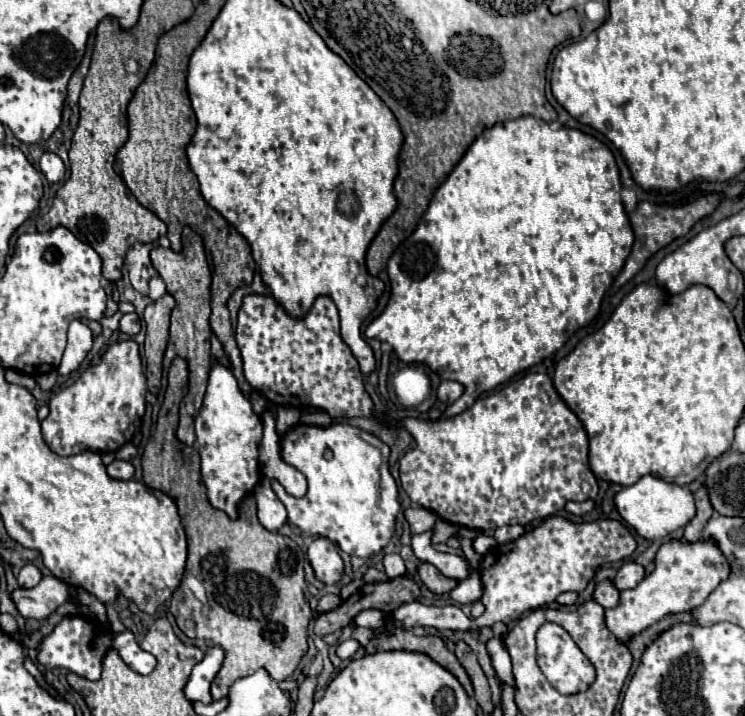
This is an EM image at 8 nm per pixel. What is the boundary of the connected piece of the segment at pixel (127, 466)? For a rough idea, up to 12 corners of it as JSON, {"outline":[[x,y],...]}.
{"outline":[[119,461],[107,465],[113,479],[133,479],[133,465]]}

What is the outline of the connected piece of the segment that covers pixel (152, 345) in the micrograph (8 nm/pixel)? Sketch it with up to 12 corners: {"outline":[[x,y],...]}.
{"outline":[[167,293],[145,309],[145,361],[151,391],[161,361],[175,299]]}

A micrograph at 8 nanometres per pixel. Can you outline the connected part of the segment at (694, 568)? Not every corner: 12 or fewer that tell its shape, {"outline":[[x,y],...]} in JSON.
{"outline":[[711,541],[663,543],[605,625],[627,645],[727,579]]}

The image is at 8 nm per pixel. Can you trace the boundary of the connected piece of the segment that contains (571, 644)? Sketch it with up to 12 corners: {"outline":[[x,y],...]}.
{"outline":[[557,623],[537,631],[537,663],[563,695],[595,681],[593,663]]}

